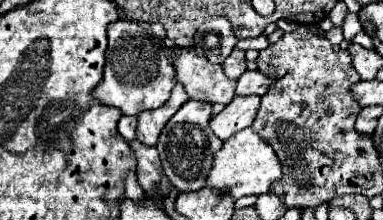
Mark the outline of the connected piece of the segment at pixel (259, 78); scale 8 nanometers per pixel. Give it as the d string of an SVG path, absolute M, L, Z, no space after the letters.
M246 71L238 79L236 95L266 95L268 87L274 83L274 77L268 77L260 71Z

